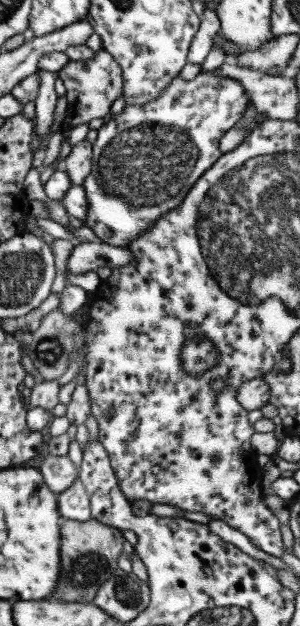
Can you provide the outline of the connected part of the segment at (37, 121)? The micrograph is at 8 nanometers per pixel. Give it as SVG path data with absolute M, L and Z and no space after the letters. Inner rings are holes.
M37 69L38 76L40 76L40 83L38 83L38 92L34 101L34 120L33 126L36 135L39 137L36 150L40 148L41 139L49 132L49 127L52 124L52 114L54 110L54 103L57 95L54 92L54 80L57 77L48 71Z

